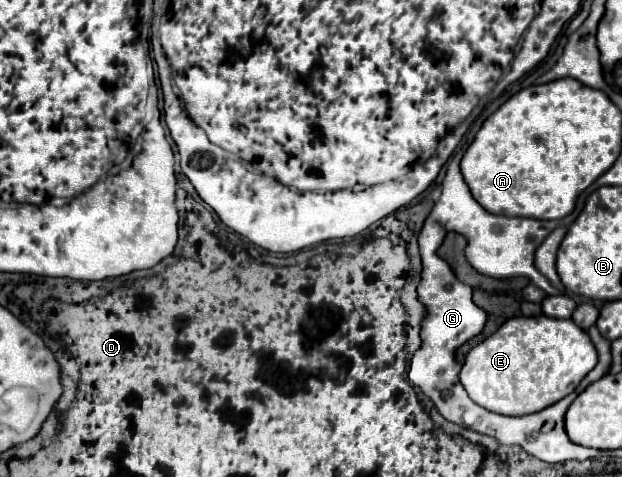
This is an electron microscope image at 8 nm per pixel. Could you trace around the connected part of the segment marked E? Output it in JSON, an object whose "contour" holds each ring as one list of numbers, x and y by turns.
{"contour":[[521,315,521,317,507,319,491,337,487,337,483,343,479,343,467,353,467,361,461,369,461,385,465,387,467,395,487,411,505,407,505,409,497,409,497,413,529,415,569,395,595,365,597,365,597,351,589,335,581,327,577,327,571,319,553,319,545,315,537,315,537,317]]}

